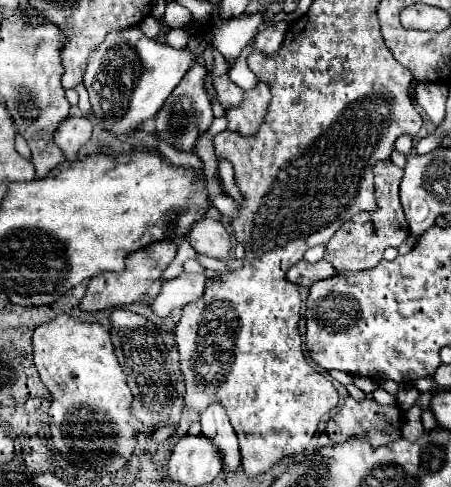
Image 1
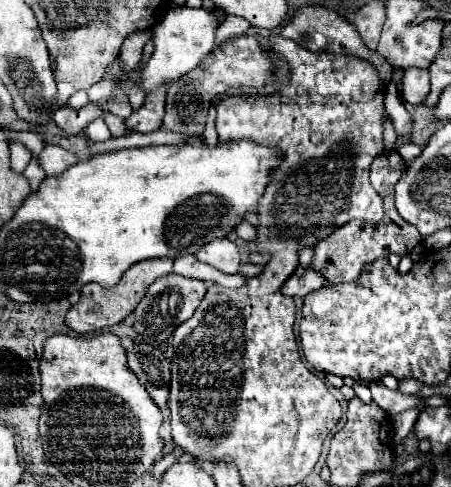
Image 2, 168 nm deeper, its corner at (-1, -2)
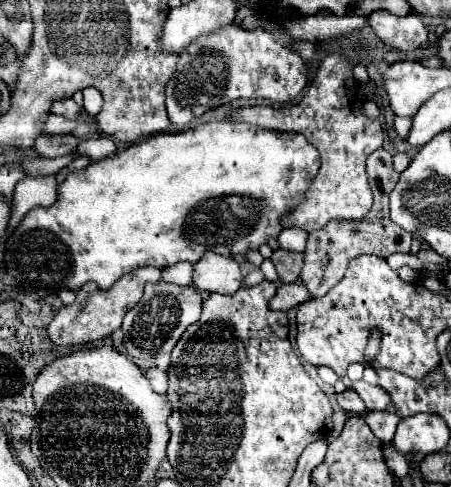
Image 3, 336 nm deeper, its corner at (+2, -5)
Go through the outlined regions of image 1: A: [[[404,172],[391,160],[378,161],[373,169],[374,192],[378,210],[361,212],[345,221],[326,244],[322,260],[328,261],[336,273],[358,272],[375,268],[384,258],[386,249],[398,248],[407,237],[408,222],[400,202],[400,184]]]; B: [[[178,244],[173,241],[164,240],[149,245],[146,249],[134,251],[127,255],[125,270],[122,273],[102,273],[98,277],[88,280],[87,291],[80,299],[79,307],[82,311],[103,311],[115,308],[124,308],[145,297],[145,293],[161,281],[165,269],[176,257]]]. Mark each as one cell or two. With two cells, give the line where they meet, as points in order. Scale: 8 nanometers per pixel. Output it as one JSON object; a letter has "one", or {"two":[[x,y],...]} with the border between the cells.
{"A":"one","B":"one"}

